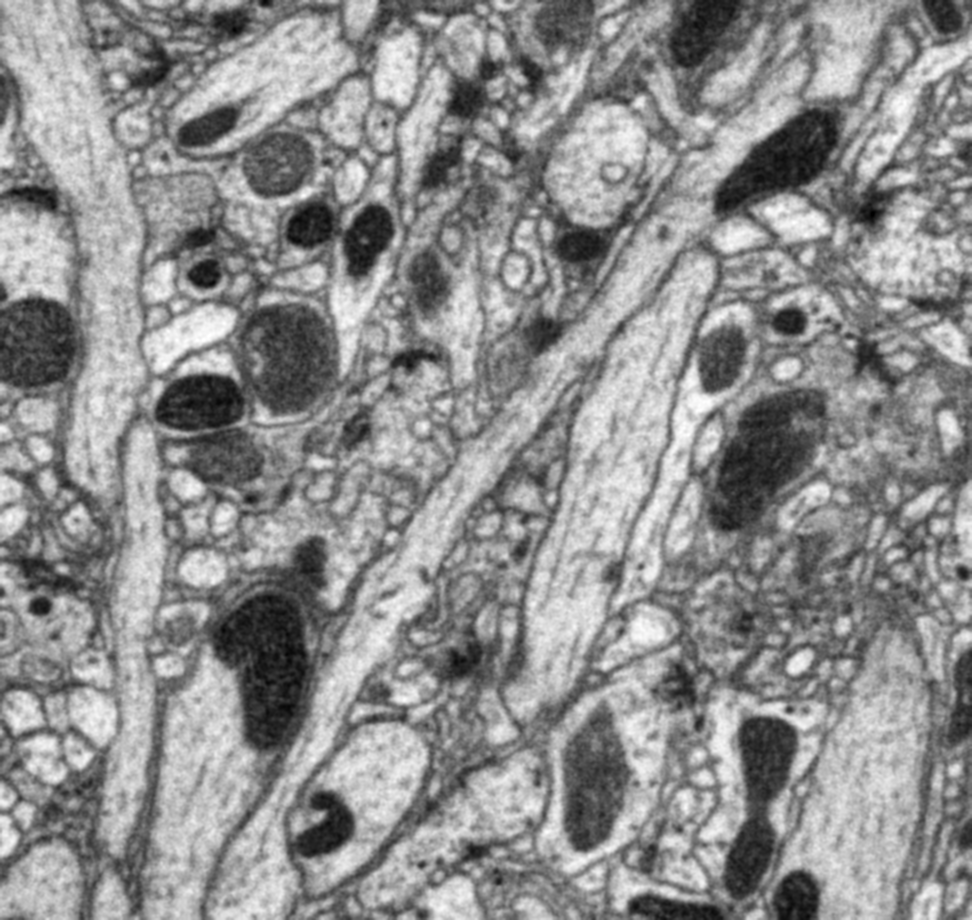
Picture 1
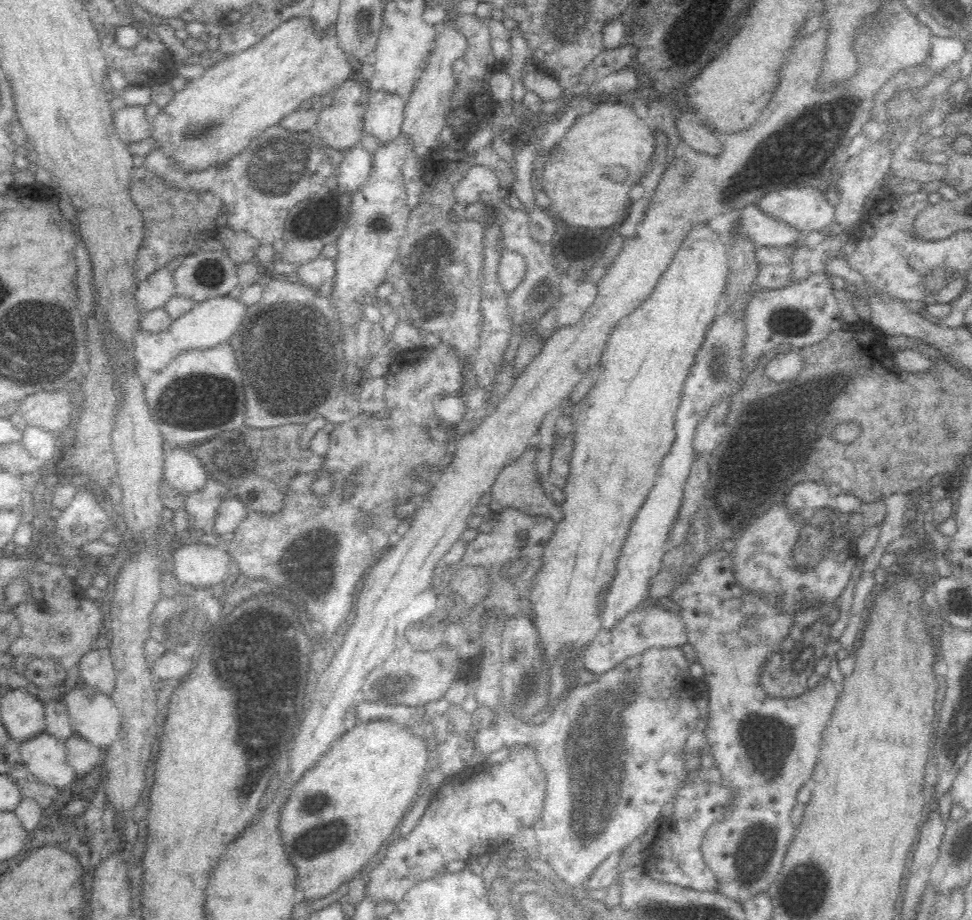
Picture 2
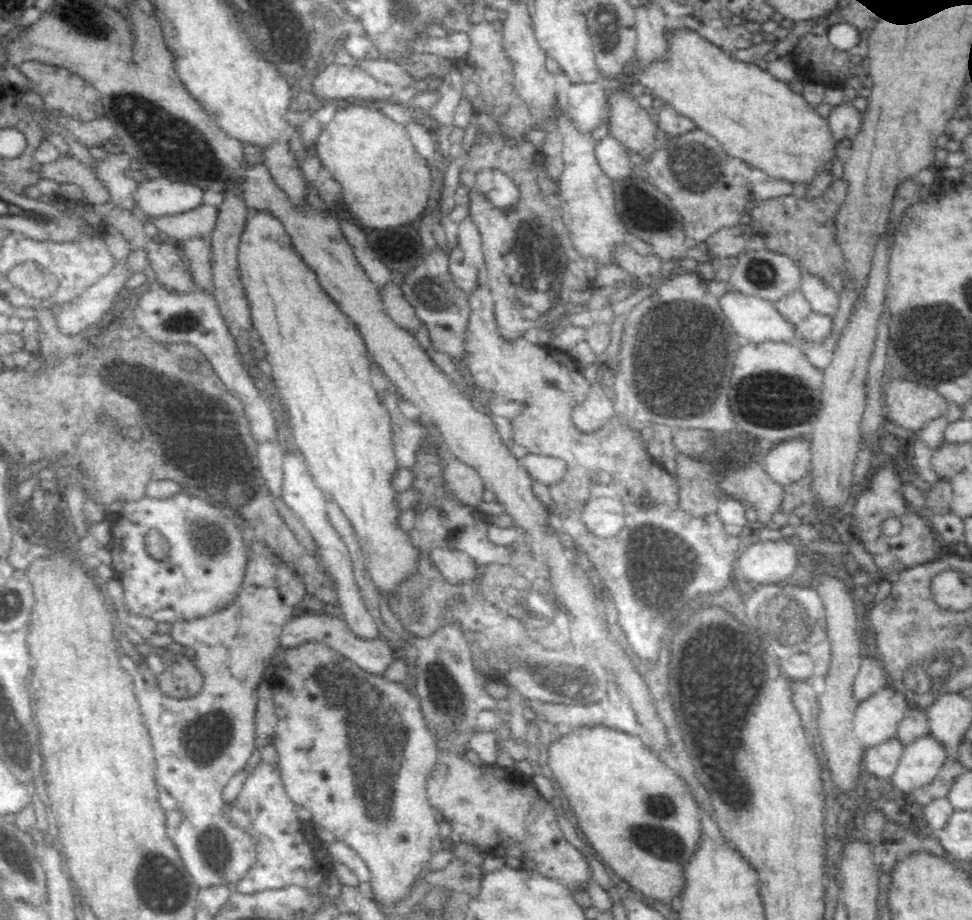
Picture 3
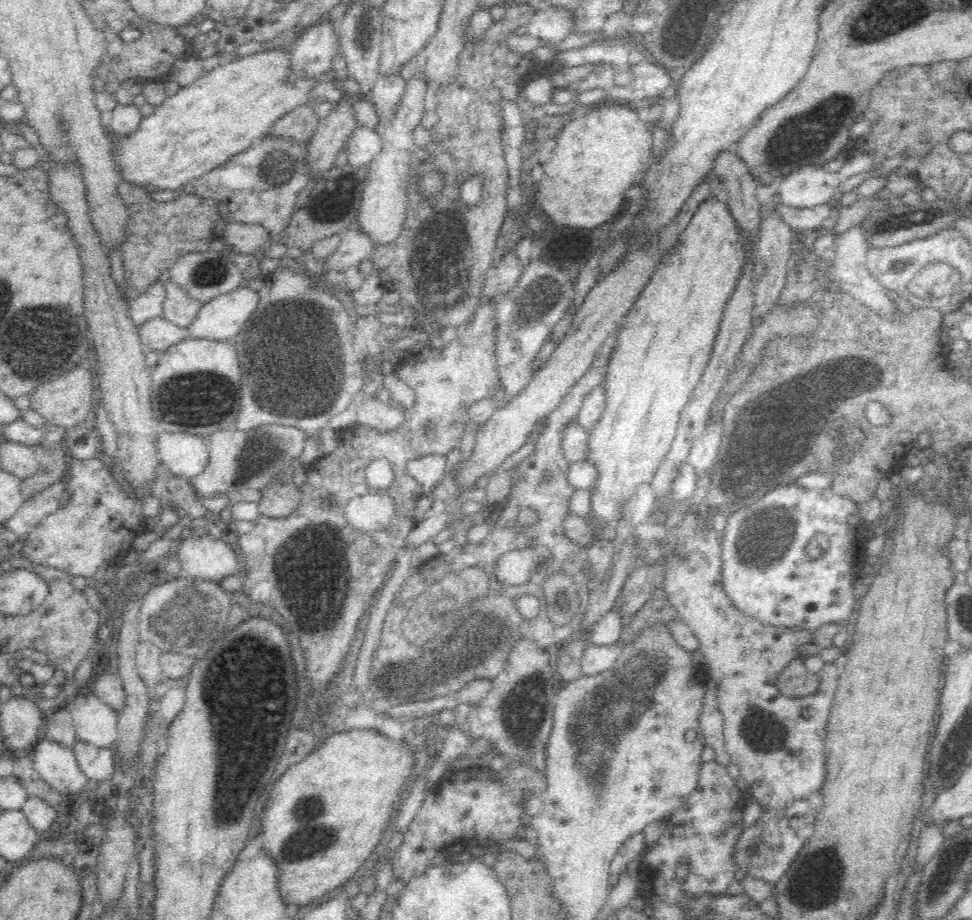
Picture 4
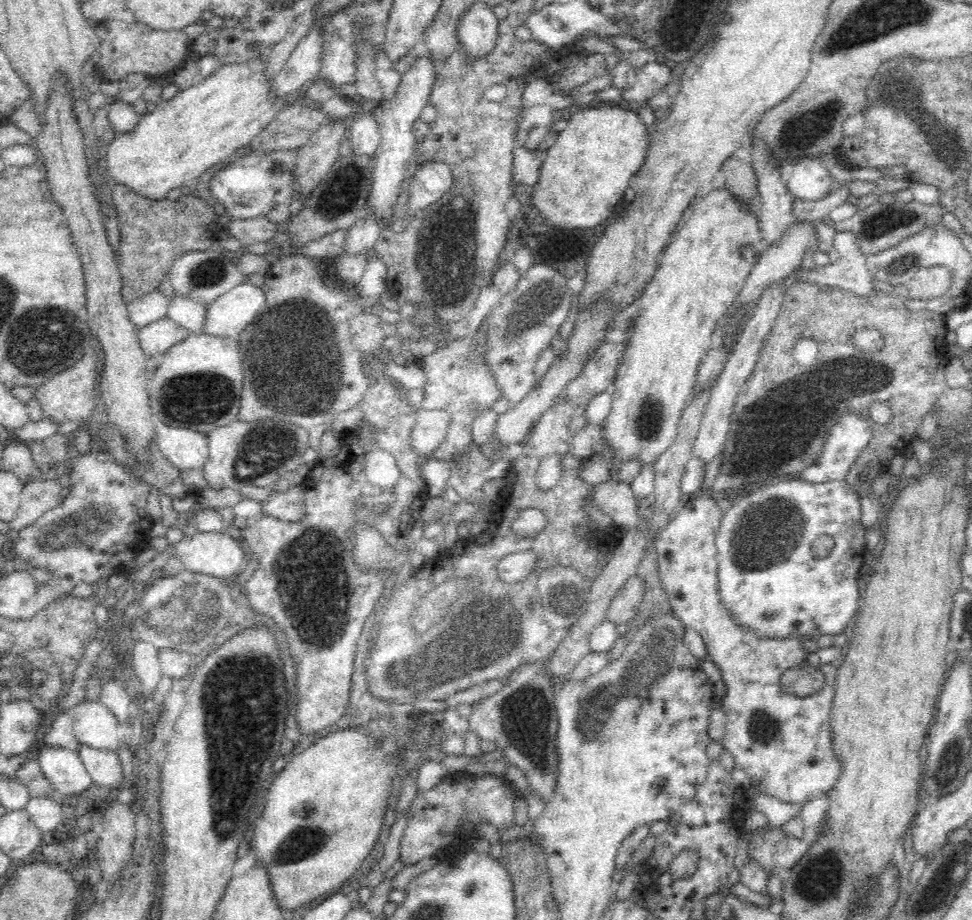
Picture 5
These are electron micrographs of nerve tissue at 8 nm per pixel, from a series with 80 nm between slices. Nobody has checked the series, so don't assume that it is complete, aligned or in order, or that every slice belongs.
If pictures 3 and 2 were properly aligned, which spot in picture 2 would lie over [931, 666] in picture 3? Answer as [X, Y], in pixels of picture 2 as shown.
[40, 666]

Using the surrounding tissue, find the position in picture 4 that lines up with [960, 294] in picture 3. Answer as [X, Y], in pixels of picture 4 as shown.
[11, 294]

